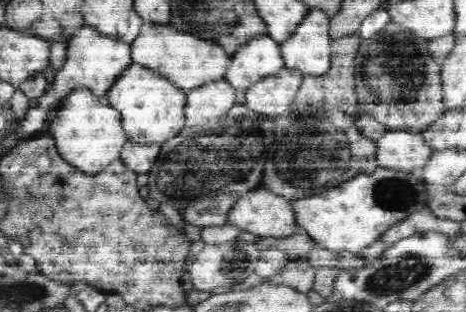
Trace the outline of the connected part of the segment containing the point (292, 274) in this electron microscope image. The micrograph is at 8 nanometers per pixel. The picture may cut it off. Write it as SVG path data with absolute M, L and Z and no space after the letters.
M289 260L287 265L278 274L269 276L267 282L273 284L288 284L301 292L308 292L314 284L317 266L313 266L308 260Z

